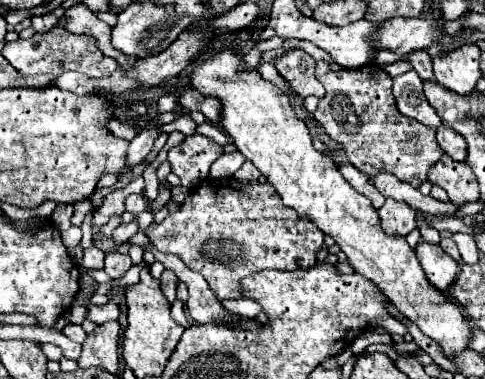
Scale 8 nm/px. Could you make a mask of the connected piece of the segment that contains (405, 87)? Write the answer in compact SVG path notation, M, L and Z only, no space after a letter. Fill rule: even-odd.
M406 71L402 75L394 77L392 87L398 111L406 117L412 117L428 127L440 127L442 119L436 115L434 107L430 107L428 99L422 91L422 79L416 75L416 71Z

